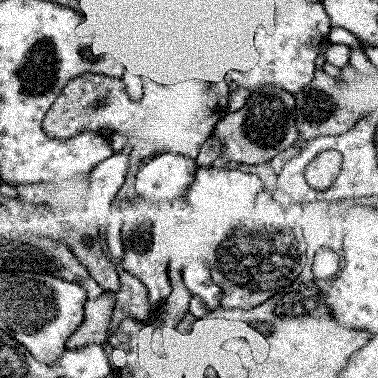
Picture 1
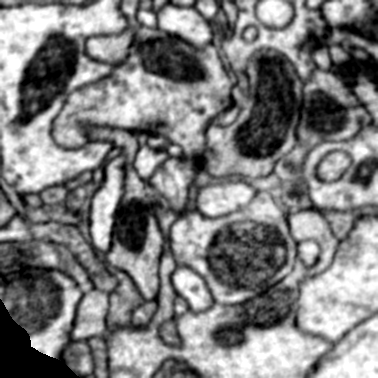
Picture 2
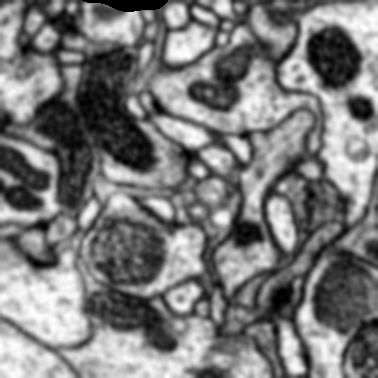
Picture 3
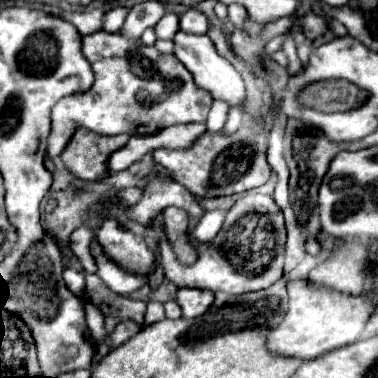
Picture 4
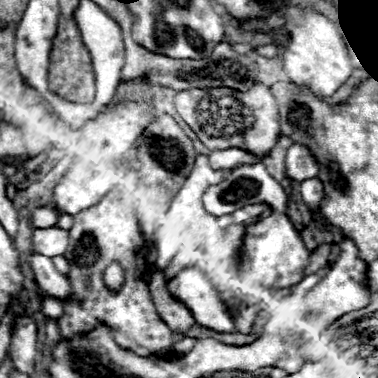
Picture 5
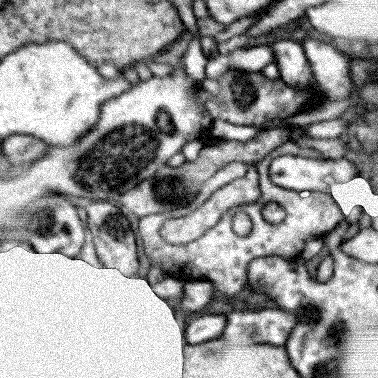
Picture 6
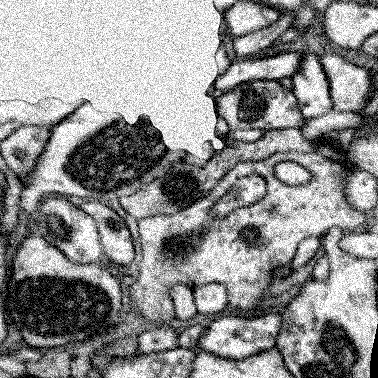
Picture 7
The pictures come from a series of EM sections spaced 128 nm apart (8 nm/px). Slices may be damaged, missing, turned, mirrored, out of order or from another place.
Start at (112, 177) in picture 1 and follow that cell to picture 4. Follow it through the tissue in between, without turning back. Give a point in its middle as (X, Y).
(80, 240)

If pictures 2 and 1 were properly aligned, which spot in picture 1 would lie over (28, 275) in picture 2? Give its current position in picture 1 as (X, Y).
(29, 274)

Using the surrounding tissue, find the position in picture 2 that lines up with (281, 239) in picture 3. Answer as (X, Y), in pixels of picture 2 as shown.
(98, 237)

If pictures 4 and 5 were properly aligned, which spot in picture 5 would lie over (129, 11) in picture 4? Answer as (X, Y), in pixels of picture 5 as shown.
(27, 276)

